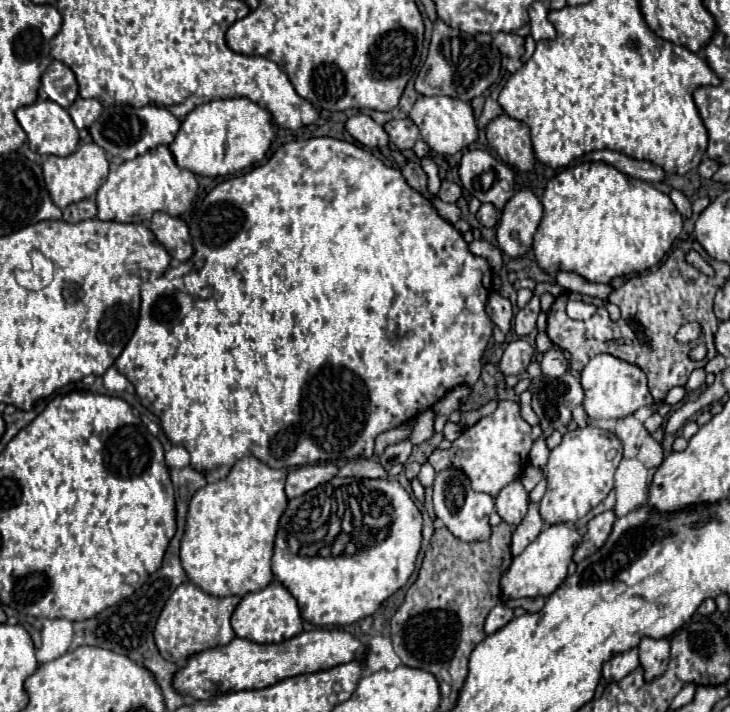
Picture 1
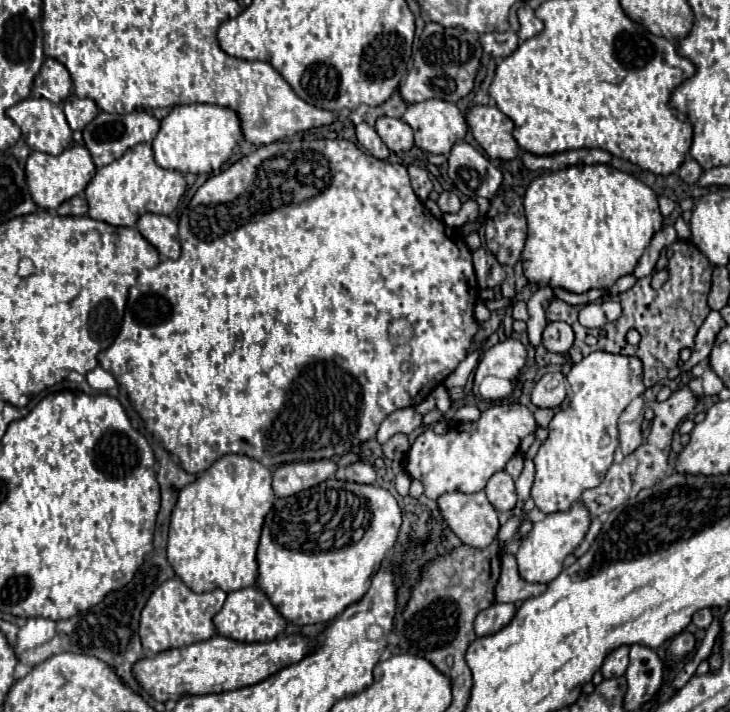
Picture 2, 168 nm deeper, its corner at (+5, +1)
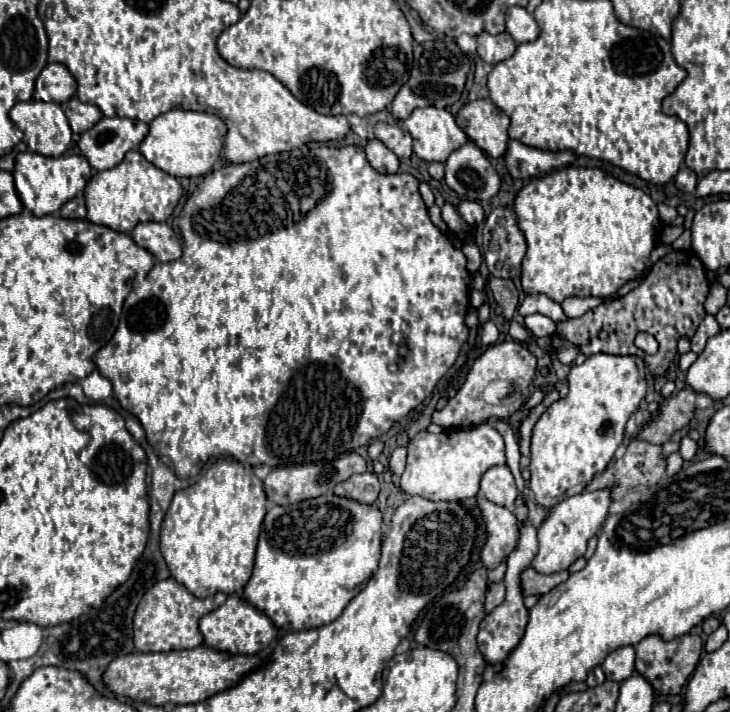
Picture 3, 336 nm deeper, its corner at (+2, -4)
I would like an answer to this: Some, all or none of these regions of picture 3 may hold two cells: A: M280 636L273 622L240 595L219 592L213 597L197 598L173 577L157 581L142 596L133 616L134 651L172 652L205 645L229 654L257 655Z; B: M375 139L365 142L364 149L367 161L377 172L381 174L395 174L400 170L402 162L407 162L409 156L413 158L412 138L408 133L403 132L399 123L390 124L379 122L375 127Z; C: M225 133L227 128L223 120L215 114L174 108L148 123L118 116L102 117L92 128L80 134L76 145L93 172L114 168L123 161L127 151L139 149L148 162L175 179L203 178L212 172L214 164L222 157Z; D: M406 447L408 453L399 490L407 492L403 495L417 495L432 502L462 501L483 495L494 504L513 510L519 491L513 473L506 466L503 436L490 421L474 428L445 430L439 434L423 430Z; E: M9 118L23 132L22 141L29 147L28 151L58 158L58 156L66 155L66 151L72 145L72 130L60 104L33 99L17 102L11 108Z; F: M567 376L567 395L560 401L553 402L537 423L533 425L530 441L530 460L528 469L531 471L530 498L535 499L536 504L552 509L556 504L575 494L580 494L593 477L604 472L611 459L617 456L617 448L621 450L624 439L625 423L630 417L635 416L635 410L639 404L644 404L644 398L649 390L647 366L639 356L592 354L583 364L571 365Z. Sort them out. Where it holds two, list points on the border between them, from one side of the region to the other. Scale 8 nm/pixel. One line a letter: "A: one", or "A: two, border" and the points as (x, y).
A: two, border (227, 595), (222, 603), (206, 613), (198, 621), (198, 631), (202, 637), (203, 644)
B: two, border (375, 139), (381, 141), (401, 162)
C: two, border (148, 123), (148, 132), (138, 144), (138, 148)
D: two, border (505, 465), (492, 466), (480, 478), (479, 494)
E: one
F: one

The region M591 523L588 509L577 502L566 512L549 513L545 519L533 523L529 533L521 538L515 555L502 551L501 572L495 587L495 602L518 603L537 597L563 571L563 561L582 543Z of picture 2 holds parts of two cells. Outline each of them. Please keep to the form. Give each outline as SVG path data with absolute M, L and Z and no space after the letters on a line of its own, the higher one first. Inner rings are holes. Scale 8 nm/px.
M577 502L566 512L549 513L545 519L533 523L529 533L521 538L515 553L518 574L528 583L547 584L563 571L563 561L582 543L591 523L588 509Z
M502 551L501 572L495 587L495 602L518 603L537 597L546 589L546 584L528 583L518 574L515 555Z

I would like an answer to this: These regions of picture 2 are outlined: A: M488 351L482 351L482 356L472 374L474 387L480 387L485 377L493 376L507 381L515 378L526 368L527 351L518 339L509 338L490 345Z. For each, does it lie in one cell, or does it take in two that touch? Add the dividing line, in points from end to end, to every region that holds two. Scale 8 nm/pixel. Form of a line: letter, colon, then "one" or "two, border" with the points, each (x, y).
A: one

